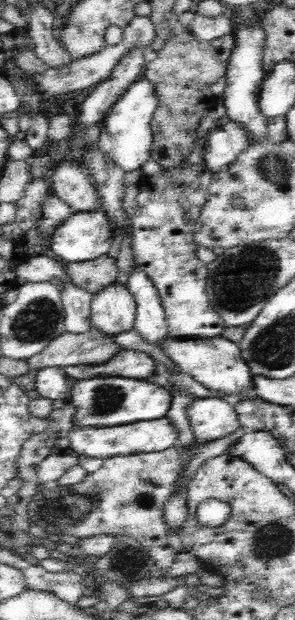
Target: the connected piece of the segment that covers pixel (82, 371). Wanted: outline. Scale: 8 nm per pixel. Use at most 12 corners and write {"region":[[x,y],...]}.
{"region":[[122,351],[100,366],[65,366],[76,380],[120,377],[147,381],[156,361],[147,353]]}

